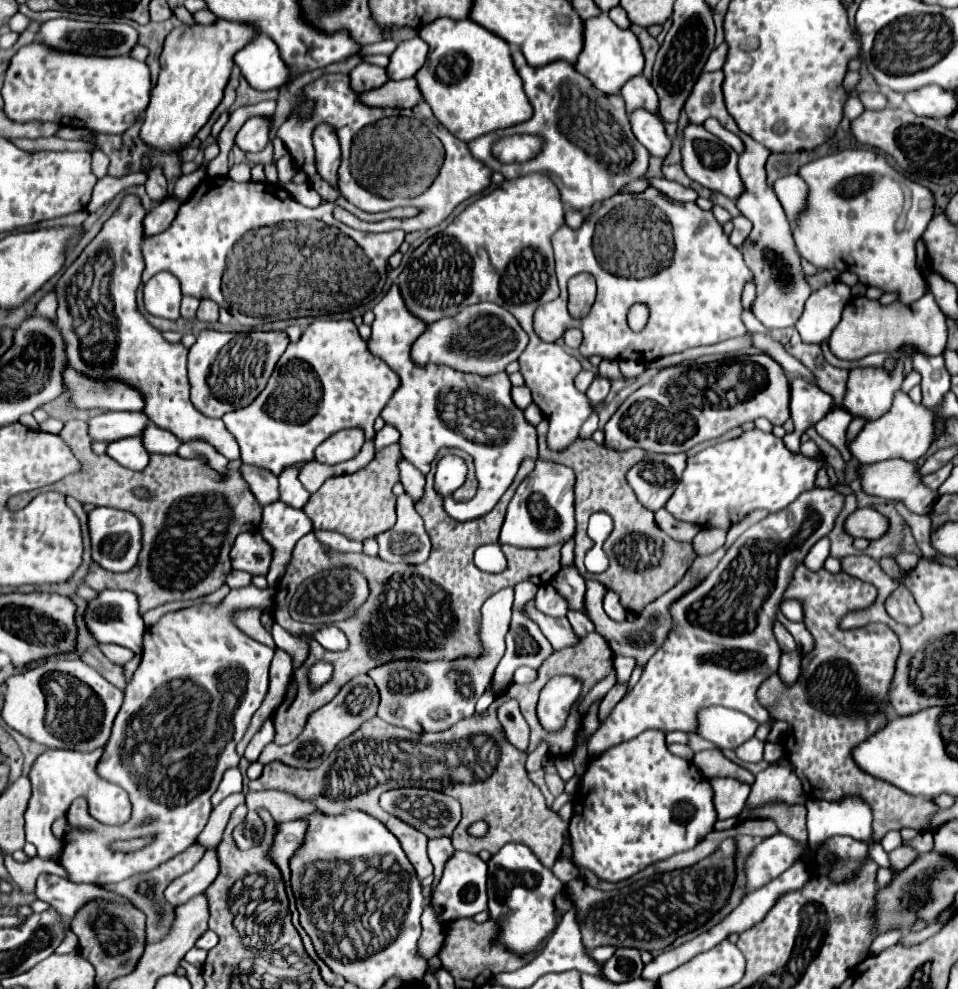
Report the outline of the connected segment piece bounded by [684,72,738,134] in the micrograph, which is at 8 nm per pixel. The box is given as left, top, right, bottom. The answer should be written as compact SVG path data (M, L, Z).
M710 72L702 74L698 78L698 86L694 86L688 102L686 102L686 114L692 124L702 124L706 118L720 120L730 132L736 134L738 126L732 120L732 116L726 112L724 98L722 98L722 72Z

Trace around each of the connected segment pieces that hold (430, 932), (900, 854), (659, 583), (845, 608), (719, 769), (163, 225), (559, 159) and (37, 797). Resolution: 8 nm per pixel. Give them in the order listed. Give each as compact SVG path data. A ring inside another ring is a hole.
M432 898L426 900L424 912L422 912L422 938L420 938L420 954L424 958L432 958L434 954L440 952L444 944L444 926L438 920L438 912L432 904Z
M900 846L900 848L896 848L894 852L890 852L890 862L892 862L894 868L904 870L904 866L908 868L910 862L914 862L914 858L918 858L918 856L920 856L920 854L918 854L914 848L910 848L910 846Z
M542 420L536 426L536 430L538 430L538 456L540 456L540 460L570 466L576 474L576 486L598 486L598 492L590 492L590 494L596 494L598 502L590 502L588 492L576 492L578 522L576 522L576 538L574 538L574 542L576 542L574 566L578 568L578 572L584 578L602 582L606 588L614 590L620 596L620 600L628 600L628 610L636 610L636 614L640 614L646 604L650 604L652 600L660 598L664 592L668 592L672 586L676 586L680 582L680 578L686 574L686 570L690 568L692 560L696 558L690 544L682 544L682 542L672 540L668 534L664 534L656 526L654 512L648 512L648 508L644 508L638 502L636 494L628 486L628 480L626 480L628 470L634 464L638 464L640 460L644 460L644 456L648 452L642 448L616 452L616 450L608 450L606 446L596 444L592 438L586 438L586 440L578 438L564 454L552 454L546 448L548 420ZM600 510L608 512L614 518L614 530L608 536L608 540L604 542L604 552L610 560L610 566L606 572L592 574L584 568L584 556L594 546L594 542L586 534L586 528L588 528L588 518Z
M800 564L784 598L796 598L804 604L804 624L814 636L816 646L802 658L802 674L792 688L786 690L778 674L772 674L758 689L758 700L764 702L774 720L788 722L784 736L786 754L804 792L810 798L822 800L838 800L846 794L862 796L874 810L874 842L880 842L890 830L932 830L930 818L940 810L938 806L932 806L926 798L912 798L890 782L864 772L852 756L856 746L888 724L888 694L900 654L898 636L884 624L868 624L856 630L840 628L846 612L872 604L876 588L848 574L830 574L828 570L810 572Z
M714 748L714 750L704 750L704 752L698 752L692 760L696 764L696 768L706 776L728 776L728 778L736 778L740 782L748 782L752 784L754 782L754 774L750 774L748 770L744 770L742 766L730 762L722 750Z
M168 196L168 198L162 202L162 206L152 208L152 210L146 214L146 218L144 218L144 234L146 234L146 236L152 236L152 234L158 234L158 232L166 230L166 228L172 224L172 220L174 220L180 204L182 204L180 198Z
M520 50L512 52L514 66L522 78L524 92L534 108L534 116L520 126L502 130L500 134L486 134L476 142L468 144L472 154L480 158L494 172L502 172L508 180L526 174L552 174L550 180L558 186L560 198L574 210L588 210L594 202L606 200L616 194L624 184L642 178L648 168L648 150L636 142L626 116L624 100L620 96L606 96L596 90L588 78L584 78L572 64L558 60L540 68L532 68ZM516 134L540 136L544 148L528 162L502 164L492 156L492 146Z
M102 748L94 752L76 752L76 750L46 750L32 766L30 782L32 782L32 798L26 818L26 840L38 848L38 856L42 860L56 860L54 856L60 850L60 842L56 842L52 834L52 822L64 816L74 798L84 796L88 800L88 812L102 824L108 826L122 826L132 816L132 804L128 800L126 790L120 786L106 782L96 776L96 764L102 756Z

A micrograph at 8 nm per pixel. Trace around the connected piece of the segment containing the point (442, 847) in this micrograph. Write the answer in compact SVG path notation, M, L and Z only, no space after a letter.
M436 838L436 840L430 840L430 842L428 842L428 856L430 856L430 862L434 864L432 890L434 890L436 884L440 882L444 864L448 862L448 858L452 858L452 854L454 854L454 846L452 846L450 838Z

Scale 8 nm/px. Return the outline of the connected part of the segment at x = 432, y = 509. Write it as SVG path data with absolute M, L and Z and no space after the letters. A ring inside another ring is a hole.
M524 460L516 480L506 490L504 498L482 518L458 522L446 514L442 504L438 502L438 496L432 494L432 488L426 488L424 498L415 505L418 514L424 518L426 532L432 540L432 556L428 562L420 566L406 566L406 564L388 564L380 558L366 558L364 554L332 554L328 548L324 548L314 534L306 534L292 552L292 562L284 574L284 578L276 586L274 596L274 620L284 626L286 630L300 634L308 632L314 634L320 628L314 624L302 624L292 620L288 612L290 598L294 590L310 576L332 570L332 568L354 568L368 580L370 596L366 602L358 608L358 612L346 620L340 622L340 630L346 634L350 646L344 652L332 652L320 646L314 638L310 642L310 654L304 670L298 674L292 674L286 700L274 714L276 724L276 744L288 744L294 738L300 736L304 730L310 714L330 702L338 690L344 686L344 682L352 680L358 674L368 674L374 666L388 664L394 660L422 660L422 662L434 662L434 660L456 660L456 658L476 658L482 652L482 640L480 640L480 608L482 604L498 590L506 586L516 586L522 580L532 580L534 584L546 584L554 578L554 574L560 570L560 546L550 546L548 550L524 550L516 546L502 546L502 552L508 560L508 568L500 574L486 574L478 570L472 562L474 550L484 544L496 544L498 534L506 516L506 506L510 504L516 488L520 482L534 470L534 460ZM440 636L440 646L436 646ZM404 646L428 646L428 650L434 650L430 654L404 654ZM324 660L332 664L334 672L332 678L322 684L320 688L310 688L308 684L308 670L318 662Z

